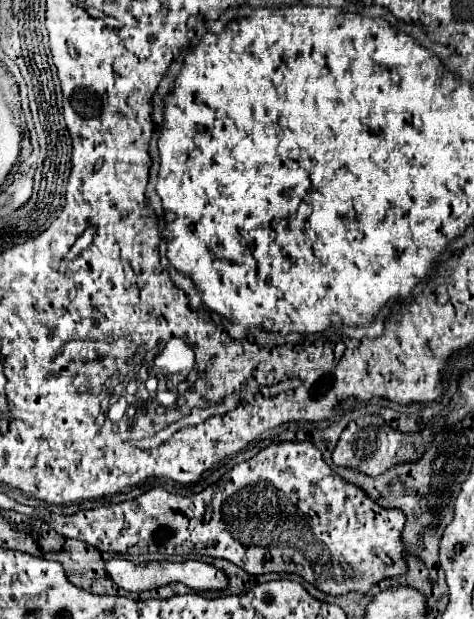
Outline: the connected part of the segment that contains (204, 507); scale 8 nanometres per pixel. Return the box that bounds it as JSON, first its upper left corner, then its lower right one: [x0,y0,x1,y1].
[39,442,407,596]

